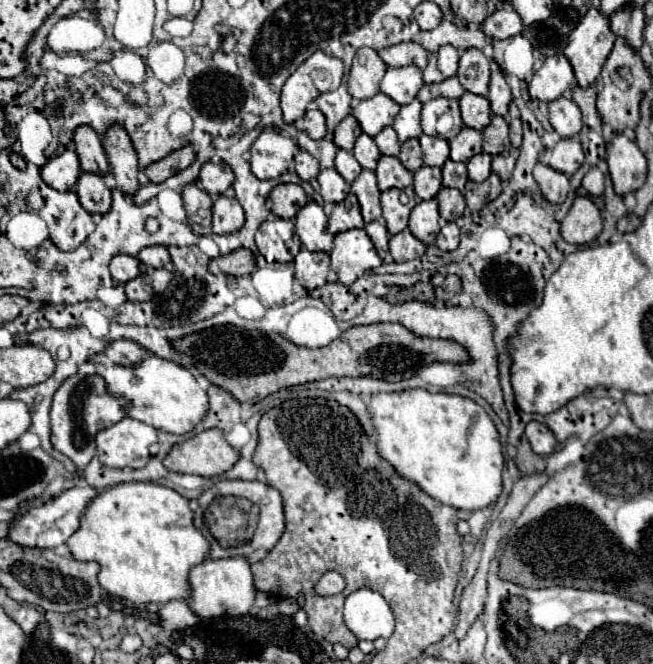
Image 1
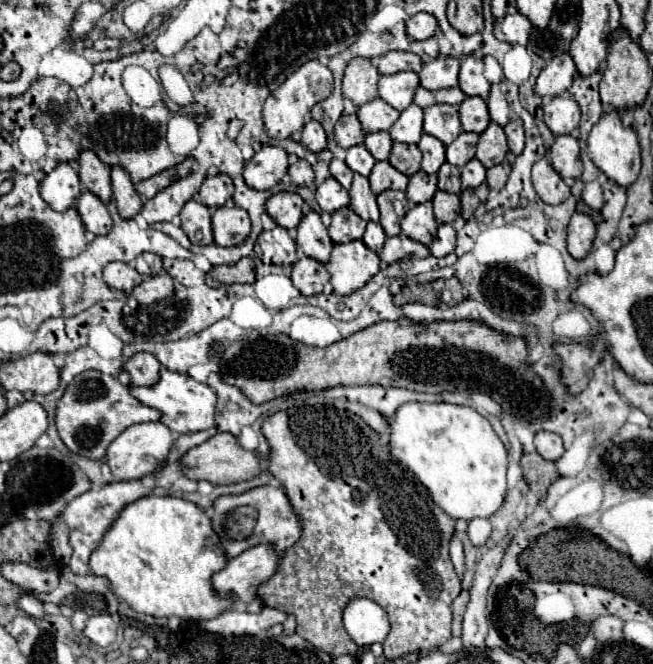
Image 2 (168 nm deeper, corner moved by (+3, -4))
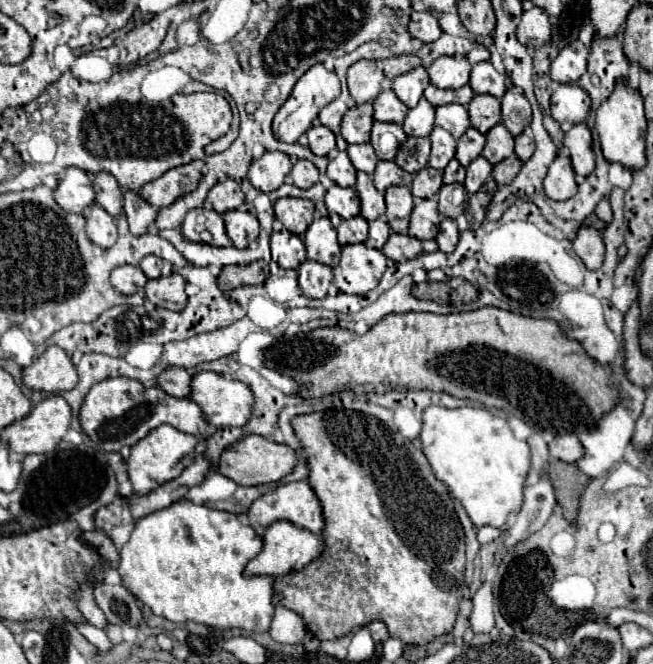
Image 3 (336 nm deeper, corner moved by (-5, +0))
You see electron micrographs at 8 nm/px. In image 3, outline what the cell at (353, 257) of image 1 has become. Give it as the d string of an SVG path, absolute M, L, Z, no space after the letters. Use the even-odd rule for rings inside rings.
M365 243L345 245L339 265L333 269L333 283L339 291L349 295L361 295L377 287L381 275L385 273L387 257L367 247Z

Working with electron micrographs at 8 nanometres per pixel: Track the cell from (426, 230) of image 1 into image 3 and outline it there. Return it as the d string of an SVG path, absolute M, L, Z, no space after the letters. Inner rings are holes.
M437 197L417 201L409 221L409 235L415 239L435 239L441 219L443 217L437 211Z

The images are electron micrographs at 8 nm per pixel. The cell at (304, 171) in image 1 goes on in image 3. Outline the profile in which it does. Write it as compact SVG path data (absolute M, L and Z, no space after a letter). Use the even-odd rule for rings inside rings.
M299 159L293 169L291 169L291 177L293 177L293 183L301 189L309 189L313 187L317 181L319 181L319 169L307 161L307 159Z

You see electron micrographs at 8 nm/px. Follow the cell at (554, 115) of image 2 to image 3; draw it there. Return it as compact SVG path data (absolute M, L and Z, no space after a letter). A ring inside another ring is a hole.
M557 85L551 95L551 117L563 125L583 123L591 109L591 97L579 85Z

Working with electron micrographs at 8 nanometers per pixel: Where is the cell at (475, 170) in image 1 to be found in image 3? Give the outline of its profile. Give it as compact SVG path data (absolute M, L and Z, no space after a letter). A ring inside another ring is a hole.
M477 157L469 167L467 167L467 179L465 179L465 189L469 193L477 193L483 183L489 179L493 171L493 165L485 157Z

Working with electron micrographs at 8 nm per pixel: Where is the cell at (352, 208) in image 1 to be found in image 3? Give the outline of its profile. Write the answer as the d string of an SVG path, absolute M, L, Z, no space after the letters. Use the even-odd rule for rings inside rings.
M355 215L351 219L341 219L337 227L337 235L341 245L363 243L367 239L367 221L361 215Z

